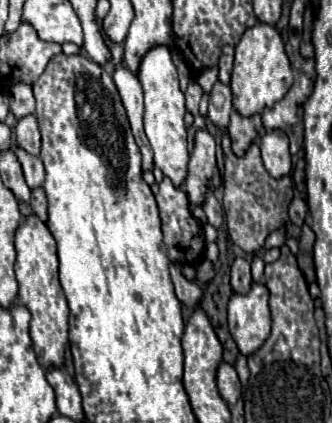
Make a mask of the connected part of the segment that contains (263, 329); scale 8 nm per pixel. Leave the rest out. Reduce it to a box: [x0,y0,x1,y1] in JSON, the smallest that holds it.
[228,283,270,355]

